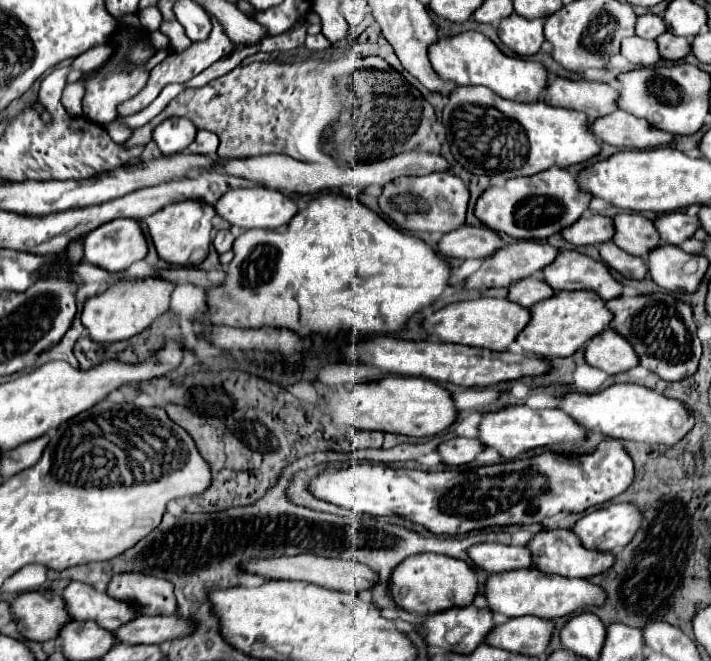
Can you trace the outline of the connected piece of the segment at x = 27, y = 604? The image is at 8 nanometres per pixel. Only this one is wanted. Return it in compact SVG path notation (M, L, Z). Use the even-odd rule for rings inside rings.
M44 589L20 593L16 601L10 603L10 613L20 635L40 643L54 639L68 621L62 597Z

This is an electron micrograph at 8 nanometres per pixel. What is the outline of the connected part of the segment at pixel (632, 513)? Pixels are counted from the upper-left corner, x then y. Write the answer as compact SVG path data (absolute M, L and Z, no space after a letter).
M618 503L584 515L572 531L586 549L608 553L628 545L638 527L640 511L630 503Z

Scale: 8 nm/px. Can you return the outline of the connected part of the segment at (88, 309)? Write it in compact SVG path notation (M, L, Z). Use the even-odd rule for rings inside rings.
M142 279L132 283L118 283L108 291L94 295L86 301L82 311L82 325L86 327L94 343L116 343L130 339L132 335L144 331L158 315L166 313L170 307L170 295L174 285L164 279Z

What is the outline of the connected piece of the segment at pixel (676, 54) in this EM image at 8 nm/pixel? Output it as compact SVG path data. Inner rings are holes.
M668 31L664 35L660 35L660 39L656 39L656 43L658 43L660 57L668 59L668 61L678 61L678 59L682 59L690 53L688 39L686 37L676 37Z

